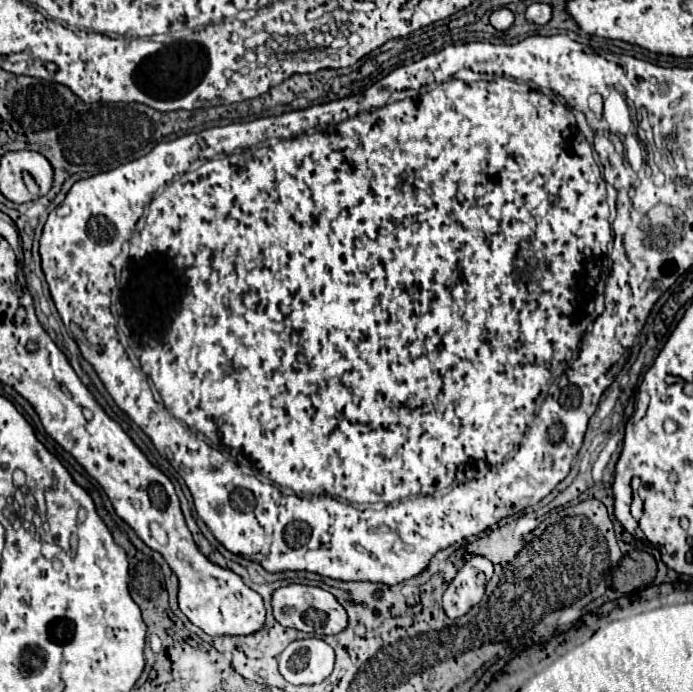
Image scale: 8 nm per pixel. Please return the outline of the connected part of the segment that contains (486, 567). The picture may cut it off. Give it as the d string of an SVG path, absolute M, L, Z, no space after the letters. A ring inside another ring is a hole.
M484 556L470 558L444 592L444 612L448 618L464 616L484 598L484 588L492 578L492 562Z

